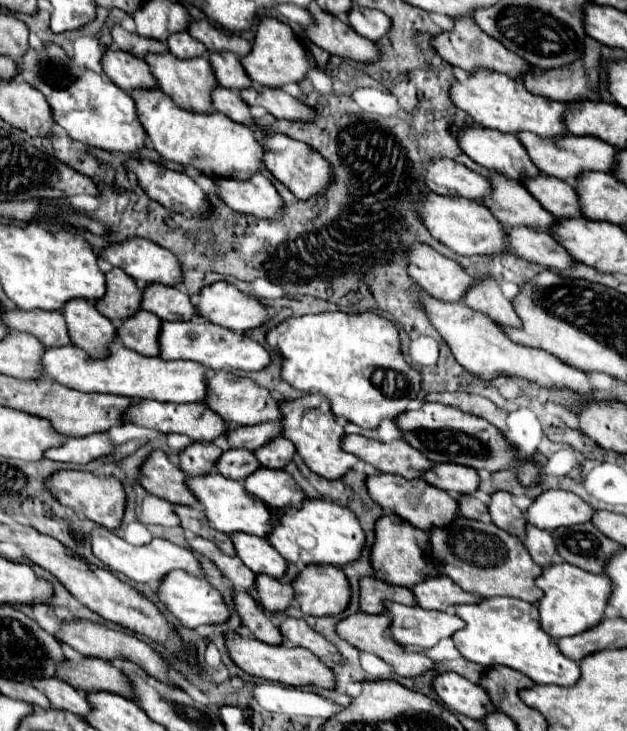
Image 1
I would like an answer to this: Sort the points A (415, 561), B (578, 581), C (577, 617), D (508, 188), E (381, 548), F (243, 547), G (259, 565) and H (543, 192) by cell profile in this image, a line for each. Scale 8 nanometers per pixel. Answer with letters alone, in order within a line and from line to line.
A E
B C
D
F G
H

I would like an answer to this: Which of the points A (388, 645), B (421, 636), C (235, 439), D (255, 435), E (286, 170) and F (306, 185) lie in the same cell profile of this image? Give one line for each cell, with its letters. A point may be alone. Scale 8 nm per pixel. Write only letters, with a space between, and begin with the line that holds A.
A
B
C D
E F

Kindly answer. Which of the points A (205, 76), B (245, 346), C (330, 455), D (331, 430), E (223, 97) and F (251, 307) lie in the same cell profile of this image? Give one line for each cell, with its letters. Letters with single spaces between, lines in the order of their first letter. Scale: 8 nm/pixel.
A
B
C D
E
F

